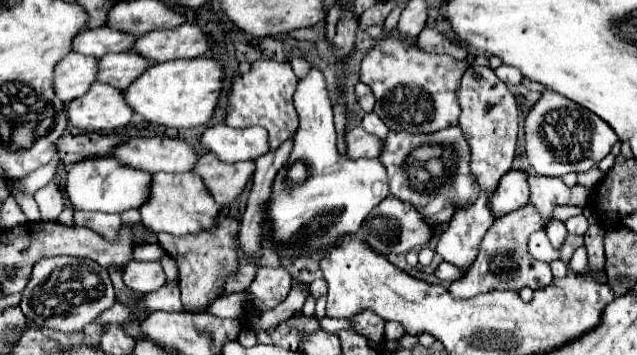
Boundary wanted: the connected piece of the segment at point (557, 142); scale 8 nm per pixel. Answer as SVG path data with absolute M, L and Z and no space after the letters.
M545 90L525 116L525 158L539 176L587 172L611 152L615 142L615 132L607 126L607 122L551 90Z

